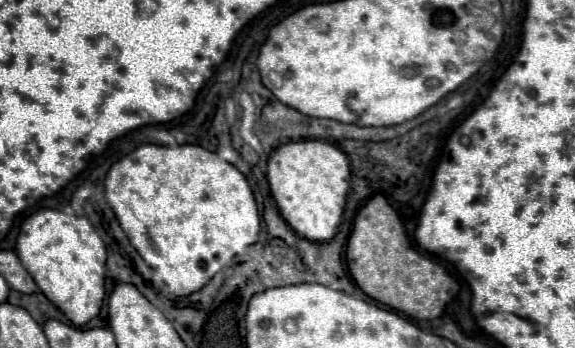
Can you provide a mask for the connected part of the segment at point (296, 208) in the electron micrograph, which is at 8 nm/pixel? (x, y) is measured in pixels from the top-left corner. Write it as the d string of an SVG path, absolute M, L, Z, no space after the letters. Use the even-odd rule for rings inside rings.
M299 140L279 146L267 164L267 180L285 222L311 242L327 242L337 234L349 192L349 158L323 140Z

